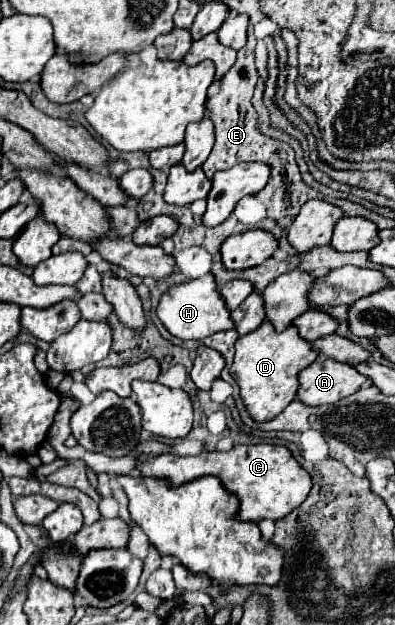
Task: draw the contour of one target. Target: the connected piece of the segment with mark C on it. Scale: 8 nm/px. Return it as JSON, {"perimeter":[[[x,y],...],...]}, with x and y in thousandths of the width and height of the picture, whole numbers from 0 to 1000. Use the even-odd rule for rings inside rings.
{"perimeter":[[[597,712],[582,722],[511,722],[501,728],[456,731],[435,725],[400,728],[390,738],[365,738],[349,744],[359,760],[380,763],[425,763],[435,776],[461,776],[511,760],[547,760],[567,773],[567,779],[603,792],[608,798],[608,830],[618,834],[663,834],[689,830],[704,834],[739,821],[759,805],[780,795],[790,782],[790,763],[780,754],[759,747],[759,741],[739,731],[729,715],[709,712]],[[390,750],[441,750],[441,754],[390,754]]]}

